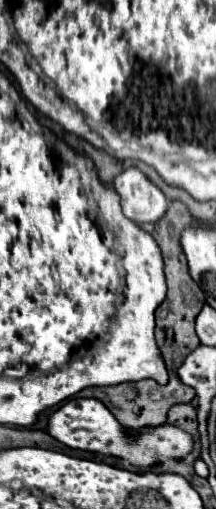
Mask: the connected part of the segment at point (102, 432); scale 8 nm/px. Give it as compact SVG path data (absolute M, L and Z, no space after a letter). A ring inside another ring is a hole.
M72 398L64 402L58 410L54 410L48 416L46 432L68 448L120 456L136 466L152 466L158 460L184 458L192 450L192 436L180 430L178 426L170 426L170 424L162 424L158 428L144 428L142 434L136 438L128 436L124 428L118 424L118 420L112 416L112 412L96 398Z

